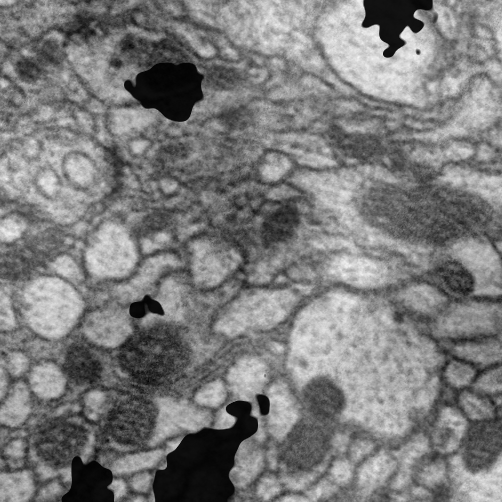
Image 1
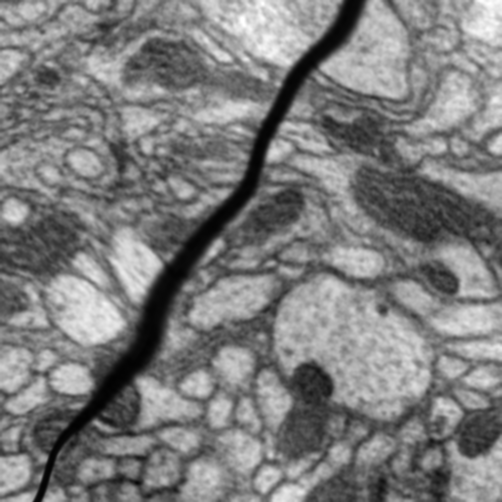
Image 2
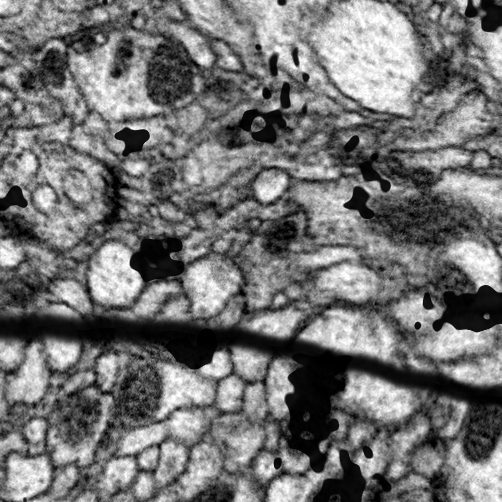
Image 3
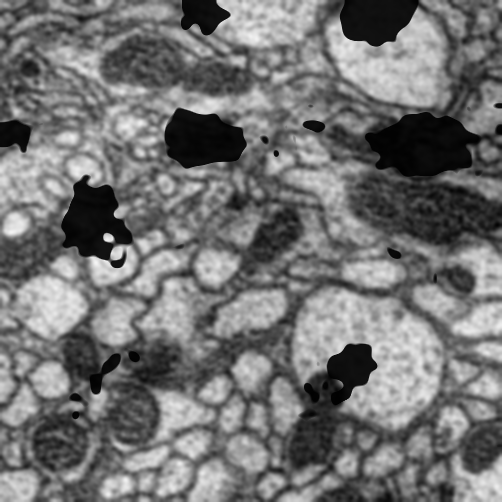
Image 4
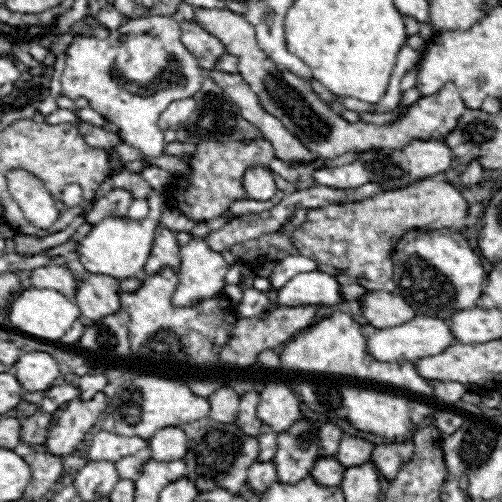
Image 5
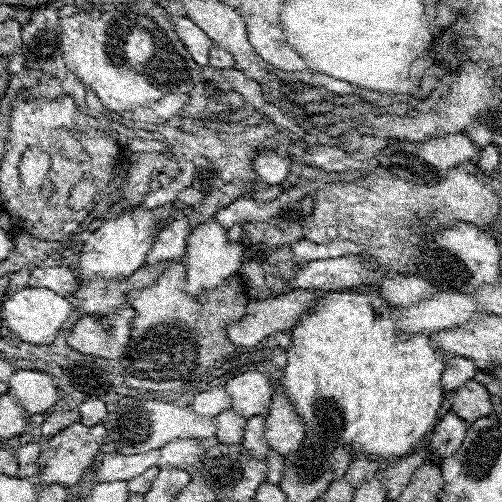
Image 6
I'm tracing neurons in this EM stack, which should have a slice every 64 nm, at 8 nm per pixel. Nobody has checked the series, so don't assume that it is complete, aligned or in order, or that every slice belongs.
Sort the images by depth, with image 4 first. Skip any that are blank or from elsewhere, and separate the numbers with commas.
4, 2, 1, 3, 6, 5

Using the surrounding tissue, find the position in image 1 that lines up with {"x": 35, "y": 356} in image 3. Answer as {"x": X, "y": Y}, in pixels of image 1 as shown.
{"x": 17, "y": 393}

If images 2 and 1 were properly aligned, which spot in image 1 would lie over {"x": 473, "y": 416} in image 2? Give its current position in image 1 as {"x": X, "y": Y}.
{"x": 478, "y": 428}

